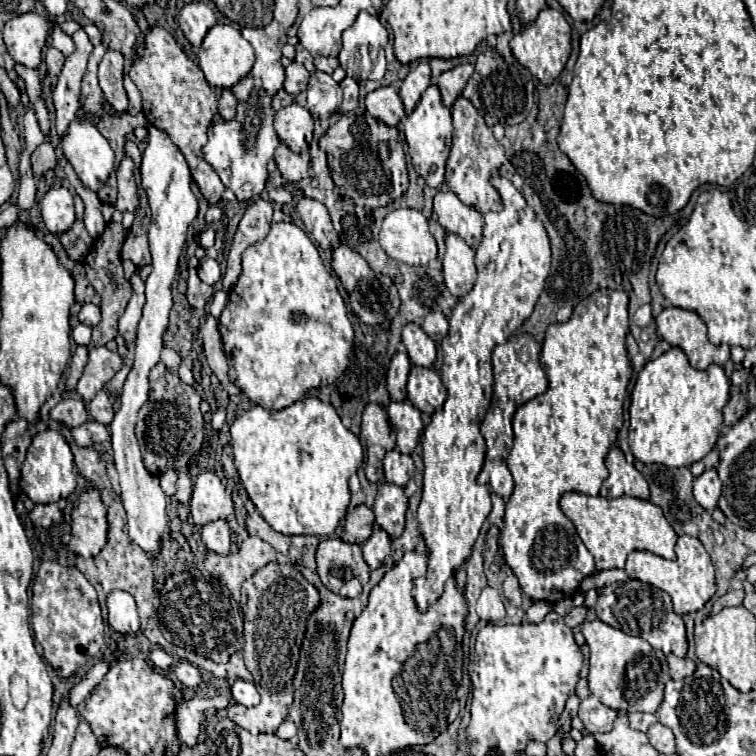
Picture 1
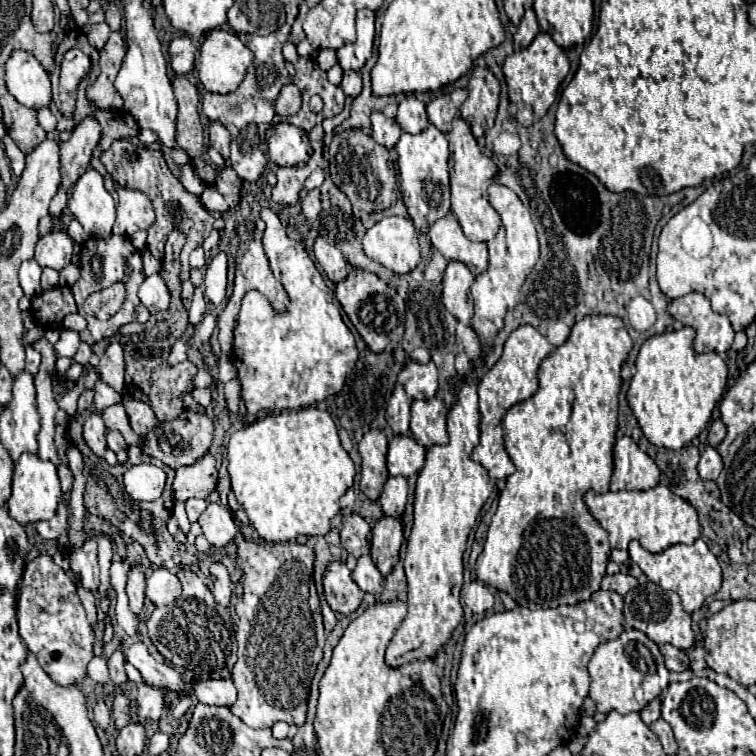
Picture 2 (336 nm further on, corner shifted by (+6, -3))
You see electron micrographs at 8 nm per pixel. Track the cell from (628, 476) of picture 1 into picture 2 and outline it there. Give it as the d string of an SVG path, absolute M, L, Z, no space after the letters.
M619 437L615 441L613 461L615 461L615 467L613 467L611 487L609 487L611 491L621 491L621 489L627 489L627 491L647 491L647 489L653 489L659 483L657 465L653 463L653 459L649 459L649 455L645 455L637 447L637 443L631 437Z

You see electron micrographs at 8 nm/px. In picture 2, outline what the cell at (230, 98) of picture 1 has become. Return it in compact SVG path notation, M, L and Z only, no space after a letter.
M211 121L209 123L209 145L215 151L219 151L225 161L229 157L229 143L231 143L231 135L225 129L225 125L223 123L217 123L217 121Z

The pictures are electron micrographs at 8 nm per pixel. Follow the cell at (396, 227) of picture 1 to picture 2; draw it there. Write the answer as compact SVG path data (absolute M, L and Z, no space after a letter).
M383 217L363 237L363 251L373 261L403 275L421 261L419 233L409 217Z

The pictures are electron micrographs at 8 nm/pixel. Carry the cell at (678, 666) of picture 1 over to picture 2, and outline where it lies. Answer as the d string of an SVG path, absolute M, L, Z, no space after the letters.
M661 645L661 653L665 657L665 665L669 671L685 671L689 669L689 657L685 651L673 645Z

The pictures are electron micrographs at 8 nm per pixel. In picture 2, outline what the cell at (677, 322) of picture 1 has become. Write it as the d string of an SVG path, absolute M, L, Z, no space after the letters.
M689 293L677 297L669 303L667 313L683 323L685 327L695 329L693 349L697 353L709 351L727 351L733 341L733 329L725 315L717 315L709 307L709 299L701 293Z

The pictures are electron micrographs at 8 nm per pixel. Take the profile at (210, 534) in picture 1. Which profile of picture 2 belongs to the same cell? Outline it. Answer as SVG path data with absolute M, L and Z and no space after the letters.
M213 561L209 565L209 573L211 573L213 595L215 595L217 603L227 607L229 605L229 597L231 597L231 579L229 579L227 567L221 561Z

